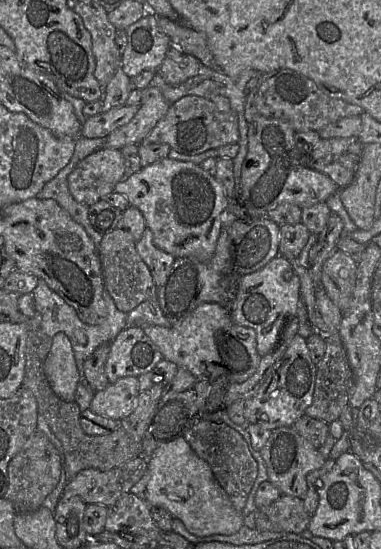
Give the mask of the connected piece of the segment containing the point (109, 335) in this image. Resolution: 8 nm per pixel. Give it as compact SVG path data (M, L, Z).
M38 279L37 286L32 292L34 307L41 315L40 330L49 337L53 337L58 332L63 332L69 338L81 383L84 381L83 364L85 360L102 344L111 344L120 331L128 327L127 313L117 309L113 299L104 289L102 298L106 308L106 317L98 325L88 325L81 321L75 309L68 305L57 293L52 291L44 280Z

